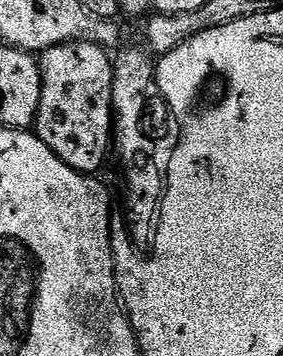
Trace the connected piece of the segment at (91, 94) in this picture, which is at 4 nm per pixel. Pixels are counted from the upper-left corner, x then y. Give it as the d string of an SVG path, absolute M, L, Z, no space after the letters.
M86 38L73 40L69 44L58 44L48 48L38 57L41 74L41 102L39 115L35 117L34 131L73 170L88 174L98 173L98 168L107 160L107 147L113 144L113 109L111 91L115 81L115 65L112 57L107 57L108 49Z

